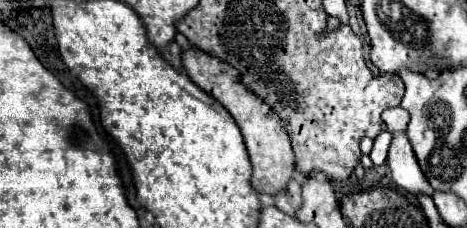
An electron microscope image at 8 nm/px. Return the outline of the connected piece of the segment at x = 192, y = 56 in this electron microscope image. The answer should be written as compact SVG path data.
M191 46L183 50L183 68L187 76L207 94L211 94L215 100L219 100L229 114L235 118L237 126L241 128L241 134L245 138L245 146L249 150L249 158L253 164L253 188L261 194L275 196L281 188L287 186L287 182L293 178L295 172L295 158L291 150L291 142L287 132L283 130L283 122L279 116L263 102L259 96L249 92L241 82L241 72L233 68L231 64L223 62L221 58L213 58L211 54Z

